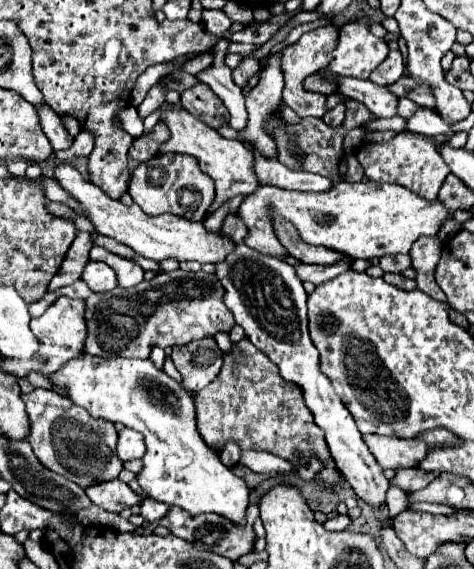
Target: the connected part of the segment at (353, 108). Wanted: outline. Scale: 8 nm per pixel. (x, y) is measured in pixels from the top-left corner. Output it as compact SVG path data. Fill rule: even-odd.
M347 100L347 116L345 116L345 122L343 126L339 128L331 128L327 126L321 118L303 118L299 124L287 124L287 126L281 126L277 130L277 150L279 150L279 160L291 168L291 170L307 170L307 172L315 172L315 174L321 174L325 178L331 178L331 182L343 182L343 176L345 176L345 170L347 170L347 162L343 160L343 136L355 128L355 126L361 126L363 122L369 122L371 120L371 112L361 104L361 102L355 102L355 100ZM293 148L299 148L305 158L303 160L297 160L295 156L291 156L291 150Z

